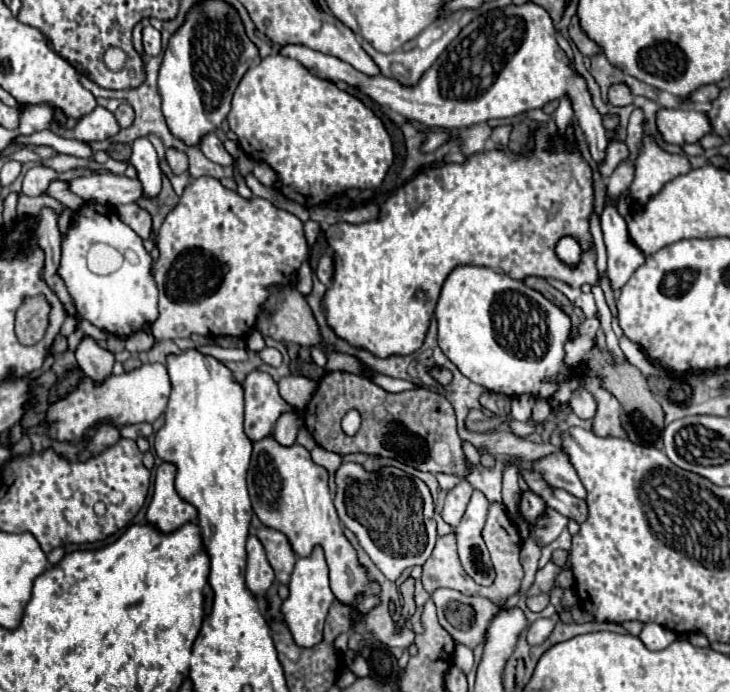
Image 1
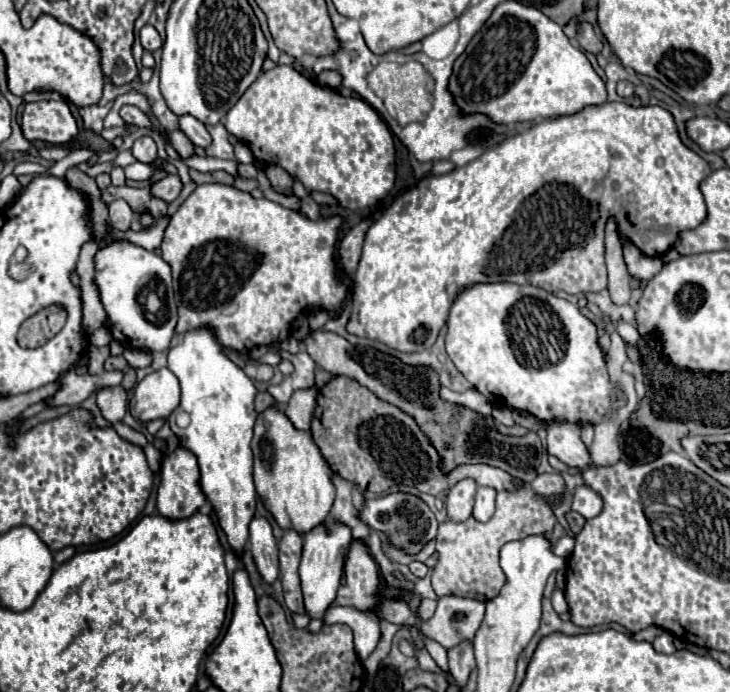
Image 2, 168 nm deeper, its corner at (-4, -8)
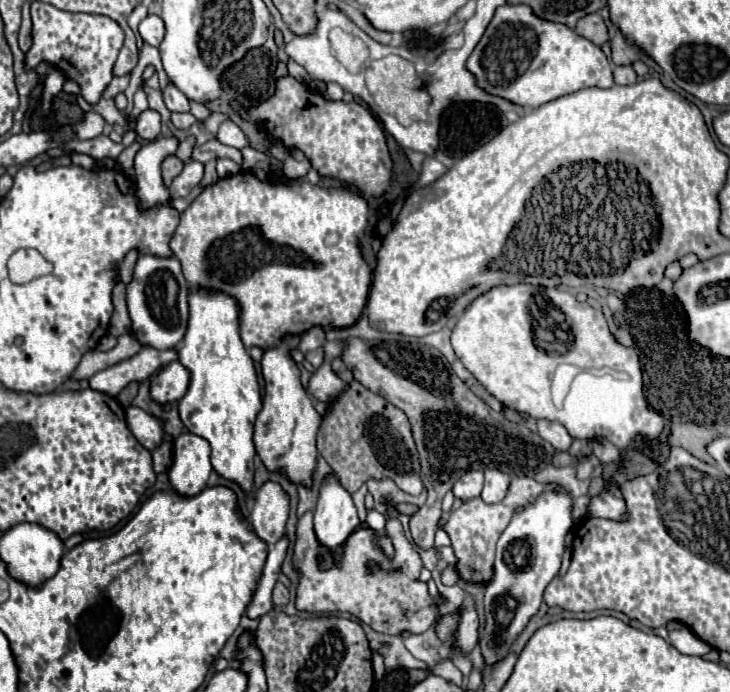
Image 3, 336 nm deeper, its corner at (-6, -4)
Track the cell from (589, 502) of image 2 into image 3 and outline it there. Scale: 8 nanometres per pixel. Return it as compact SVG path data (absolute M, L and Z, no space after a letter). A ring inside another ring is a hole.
M599 493L595 497L589 497L587 511L591 517L605 517L605 519L623 519L625 517L625 505L623 499L611 495L611 493Z

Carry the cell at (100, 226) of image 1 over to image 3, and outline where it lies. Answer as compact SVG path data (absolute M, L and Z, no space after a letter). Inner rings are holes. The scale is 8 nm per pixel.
M139 255L133 279L127 283L127 311L131 317L131 335L141 345L151 345L159 351L173 349L185 335L187 329L187 299L189 289L181 273L181 263L177 257L157 257L157 255Z

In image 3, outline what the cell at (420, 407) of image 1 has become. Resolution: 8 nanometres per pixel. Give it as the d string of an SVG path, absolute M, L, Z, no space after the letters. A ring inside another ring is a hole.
M351 381L349 391L345 389L329 403L317 435L317 449L349 493L355 493L369 479L385 477L409 495L423 491L419 455L407 415L359 381Z

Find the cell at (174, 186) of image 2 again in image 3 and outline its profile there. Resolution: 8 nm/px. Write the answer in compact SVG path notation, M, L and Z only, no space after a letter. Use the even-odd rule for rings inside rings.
M191 161L191 163L185 165L183 171L173 179L171 195L173 195L173 197L187 197L187 195L191 193L191 189L201 181L201 177L203 177L203 163Z

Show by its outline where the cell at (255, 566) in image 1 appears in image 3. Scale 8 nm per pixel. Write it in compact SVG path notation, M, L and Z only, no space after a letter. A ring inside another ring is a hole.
M267 481L255 493L255 507L251 511L255 535L267 545L277 543L285 533L287 515L289 515L289 497L277 483Z

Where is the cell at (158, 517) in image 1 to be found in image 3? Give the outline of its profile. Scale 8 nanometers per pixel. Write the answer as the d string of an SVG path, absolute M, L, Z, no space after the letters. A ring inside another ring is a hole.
M181 433L175 439L169 485L177 495L193 497L207 487L211 475L209 443L193 433Z

